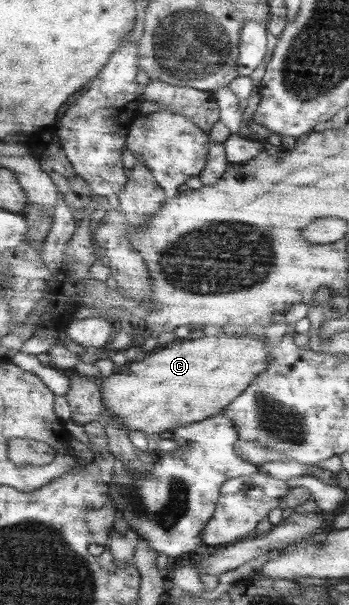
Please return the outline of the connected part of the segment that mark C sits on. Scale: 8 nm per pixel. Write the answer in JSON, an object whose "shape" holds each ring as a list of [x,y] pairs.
{"shape":[[[220,332],[216,337],[203,336],[194,339],[174,341],[165,348],[157,348],[144,357],[118,368],[102,385],[102,396],[107,416],[118,420],[130,432],[159,434],[176,433],[179,427],[213,417],[223,411],[232,400],[246,390],[251,380],[268,365],[269,342],[258,340],[249,334],[227,336]]]}

